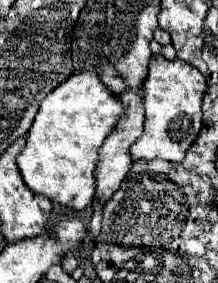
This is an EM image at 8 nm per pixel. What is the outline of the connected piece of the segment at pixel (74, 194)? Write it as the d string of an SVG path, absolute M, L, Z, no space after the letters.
M89 70L89 72L69 76L61 86L57 86L39 104L35 122L27 132L27 144L25 144L23 152L17 156L17 166L19 166L19 172L21 172L27 188L35 194L41 194L41 196L53 200L53 202L59 202L65 208L75 210L75 212L91 206L93 196L95 196L93 170L95 170L95 162L99 158L99 148L101 148L103 140L115 128L117 120L121 118L121 112L123 112L121 102L101 84L99 72Z

